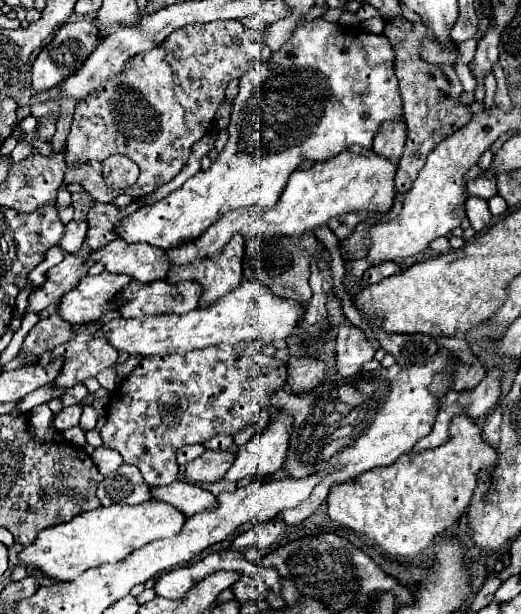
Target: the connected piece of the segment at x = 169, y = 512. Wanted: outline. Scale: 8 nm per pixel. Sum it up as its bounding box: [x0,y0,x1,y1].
[19,499,187,581]

